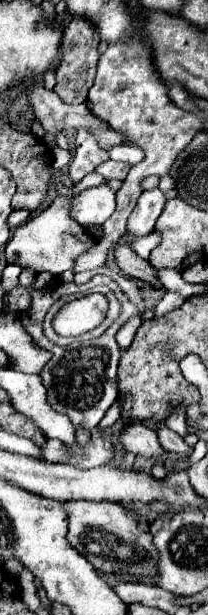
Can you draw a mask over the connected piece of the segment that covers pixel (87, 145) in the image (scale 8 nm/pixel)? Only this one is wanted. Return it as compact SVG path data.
M85 128L77 130L77 140L75 140L75 158L69 166L69 176L73 182L79 182L85 174L93 172L97 164L109 160L107 152L95 144L95 136L91 132L85 132Z

